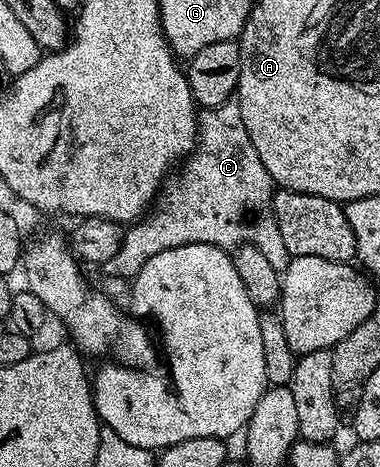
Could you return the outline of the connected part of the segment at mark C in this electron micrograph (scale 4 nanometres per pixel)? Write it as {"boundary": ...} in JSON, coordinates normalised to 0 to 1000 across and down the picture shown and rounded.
{"boundary":[[[621,214],[532,233],[521,242],[518,310],[508,315],[505,330],[474,349],[471,362],[476,366],[466,375],[458,370],[437,379],[389,456],[326,495],[316,531],[292,557],[268,563],[266,578],[287,591],[345,600],[366,574],[397,557],[397,548],[418,548],[418,540],[439,540],[439,531],[471,531],[482,522],[516,518],[584,531],[653,522],[692,540],[713,574],[747,582],[761,572],[766,546],[755,540],[755,522],[745,522],[745,503],[737,501],[734,480],[718,460],[724,392],[703,360],[692,360],[682,325],[671,325],[671,308],[661,308],[661,291],[650,291],[650,274],[639,274],[639,240],[629,240]]]}

